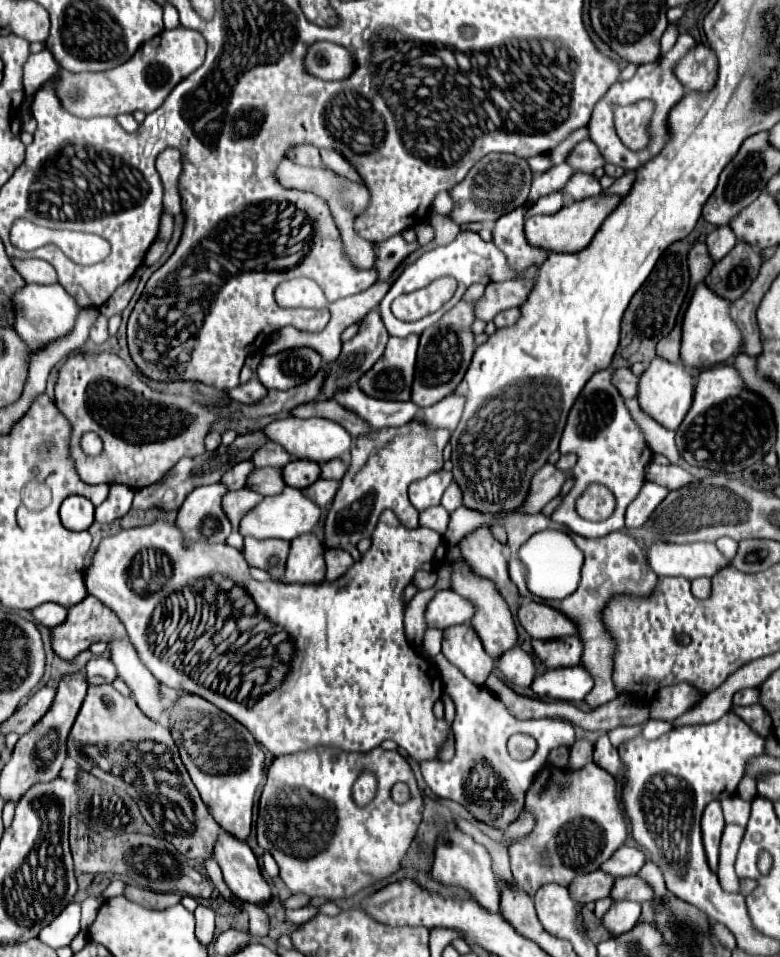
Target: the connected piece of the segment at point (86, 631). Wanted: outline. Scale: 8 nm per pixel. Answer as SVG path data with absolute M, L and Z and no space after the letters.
M85 596L85 600L81 600L81 604L75 604L69 608L67 620L53 628L51 644L53 644L53 650L57 656L61 656L63 660L71 660L73 656L87 650L95 642L107 644L115 638L125 638L125 636L127 636L127 632L125 632L123 622L119 620L119 616L109 606L105 606L101 600L97 600L95 596Z

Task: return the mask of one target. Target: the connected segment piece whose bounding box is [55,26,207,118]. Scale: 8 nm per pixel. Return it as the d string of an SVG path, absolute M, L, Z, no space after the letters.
M177 26L173 30L163 30L153 40L145 42L131 60L125 64L105 70L105 72L67 72L59 70L57 76L57 98L61 106L79 116L79 118L93 118L93 116L119 116L131 114L135 110L143 110L145 114L153 112L161 106L161 102L169 96L169 92L183 80L189 72L195 72L205 58L207 42L197 30L187 30Z

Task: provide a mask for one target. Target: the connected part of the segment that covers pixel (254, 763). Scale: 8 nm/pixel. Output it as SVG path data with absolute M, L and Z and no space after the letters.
M185 694L175 702L169 728L181 760L211 816L225 832L245 842L251 834L255 790L263 782L263 750L243 724L195 694Z

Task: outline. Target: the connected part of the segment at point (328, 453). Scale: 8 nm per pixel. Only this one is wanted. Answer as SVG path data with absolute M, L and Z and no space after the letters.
M289 416L289 418L283 418L283 420L273 420L271 424L267 424L263 428L263 432L271 442L281 444L293 458L309 458L309 460L317 460L317 464L321 464L325 460L339 458L341 454L349 452L349 448L351 448L349 432L345 428L341 428L339 424L325 420L325 418L303 420L303 418Z

